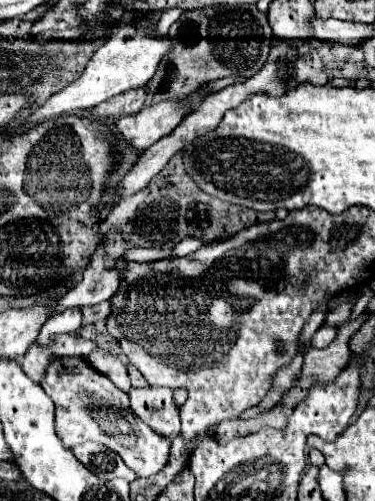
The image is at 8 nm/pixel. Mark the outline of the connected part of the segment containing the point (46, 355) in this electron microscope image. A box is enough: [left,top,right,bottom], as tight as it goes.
[21,345,53,383]

